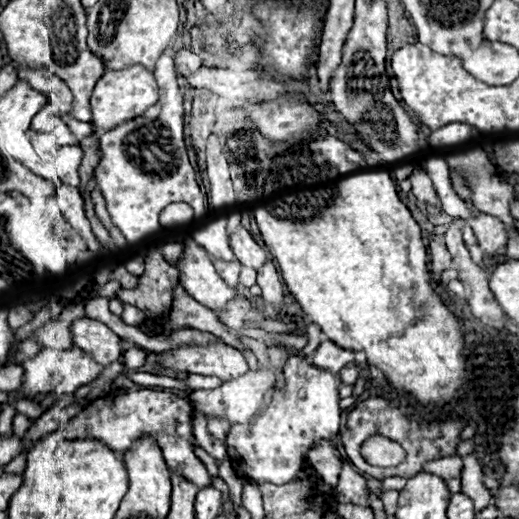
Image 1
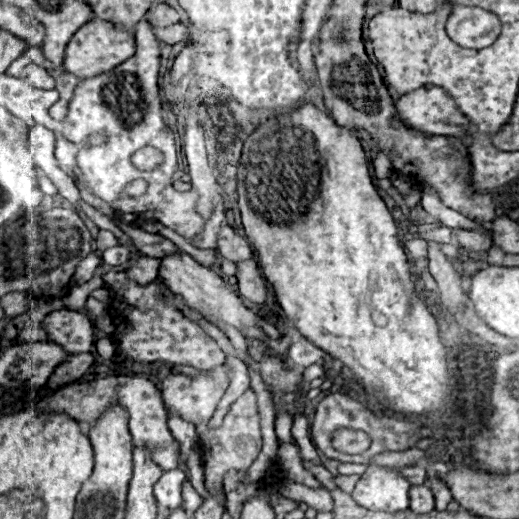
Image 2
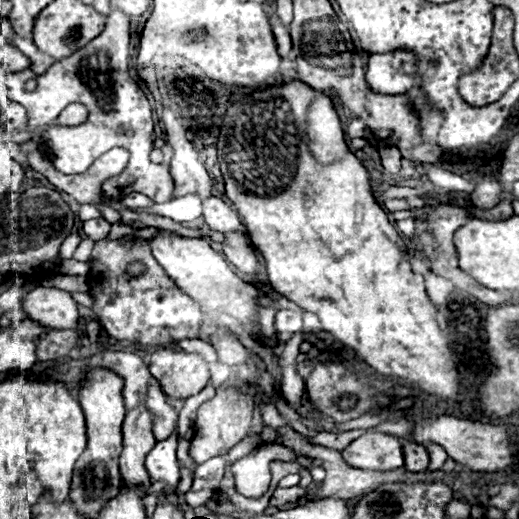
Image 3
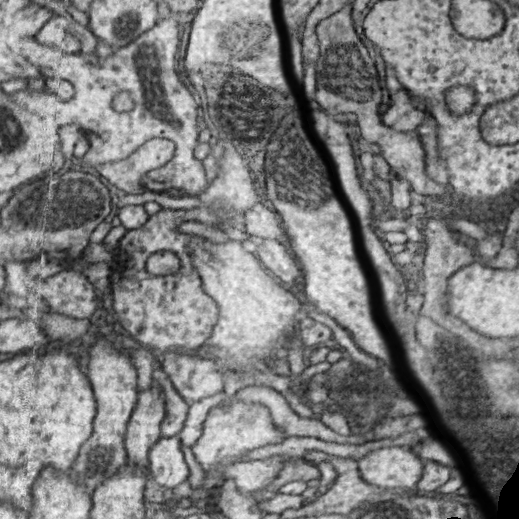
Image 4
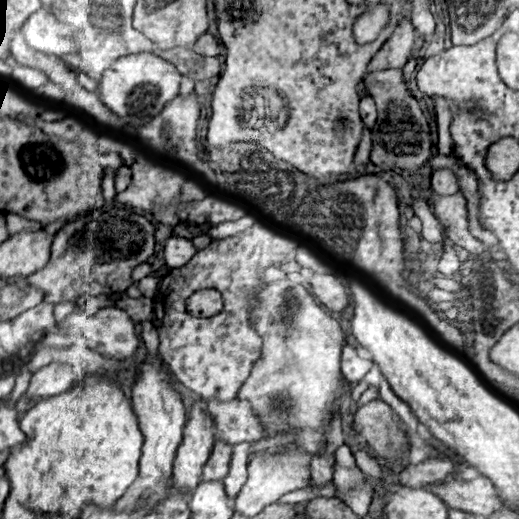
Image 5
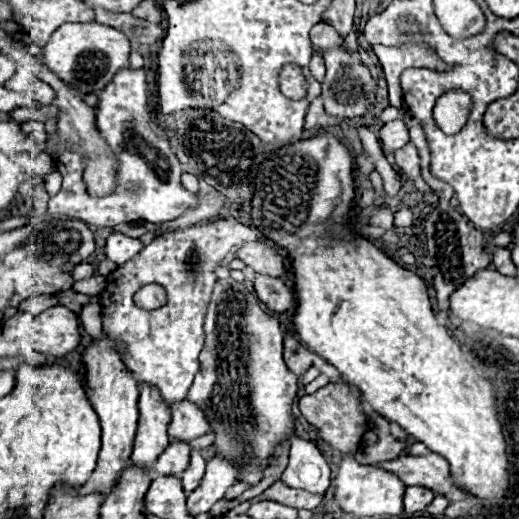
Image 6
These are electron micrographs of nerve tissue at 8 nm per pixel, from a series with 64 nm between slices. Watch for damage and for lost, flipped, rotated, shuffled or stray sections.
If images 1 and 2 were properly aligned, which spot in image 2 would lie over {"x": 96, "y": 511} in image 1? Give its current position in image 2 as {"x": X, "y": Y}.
{"x": 60, "y": 491}

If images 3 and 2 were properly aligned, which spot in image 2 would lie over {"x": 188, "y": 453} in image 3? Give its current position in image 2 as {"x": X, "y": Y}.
{"x": 193, "y": 483}

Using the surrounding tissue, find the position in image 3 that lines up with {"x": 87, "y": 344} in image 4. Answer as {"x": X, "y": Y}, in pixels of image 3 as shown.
{"x": 72, "y": 357}

